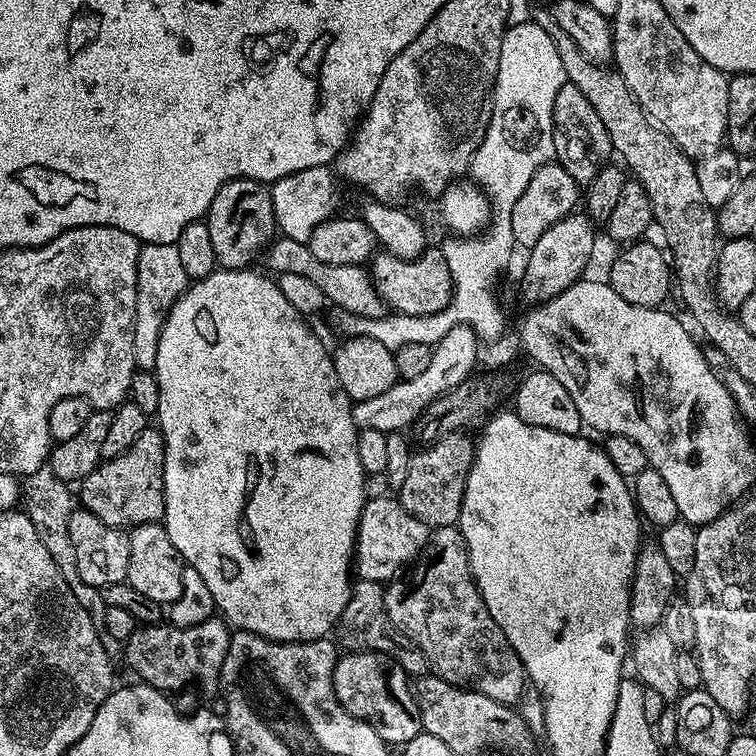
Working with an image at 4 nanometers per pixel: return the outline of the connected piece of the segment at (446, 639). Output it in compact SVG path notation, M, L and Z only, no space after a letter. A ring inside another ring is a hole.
M451 524L431 529L418 560L419 563L408 570L413 572L405 571L387 581L384 588L384 613L388 616L389 625L395 631L397 628L412 636L413 642L424 651L424 656L432 667L429 669L446 682L459 688L467 688L469 692L486 694L486 698L494 698L494 702L515 705L521 699L520 687L526 684L524 664L510 646L506 634L502 634L498 622L490 618L486 602L482 602L482 594L476 588L472 568L468 564L468 547L459 527Z

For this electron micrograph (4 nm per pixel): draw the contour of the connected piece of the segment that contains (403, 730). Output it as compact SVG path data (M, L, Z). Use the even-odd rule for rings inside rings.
M348 652L341 655L332 675L332 685L336 691L336 701L351 716L367 720L385 744L403 746L421 732L420 715L412 697L409 673L395 659L384 659L378 652Z

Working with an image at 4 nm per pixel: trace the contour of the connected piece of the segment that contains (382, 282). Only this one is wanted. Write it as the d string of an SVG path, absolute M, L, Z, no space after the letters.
M425 247L421 256L415 256L412 260L403 260L397 256L380 250L373 255L370 261L370 275L376 292L384 299L385 305L393 313L402 316L429 316L442 310L450 302L452 297L452 279L450 278L450 266L446 266L446 258L439 247Z

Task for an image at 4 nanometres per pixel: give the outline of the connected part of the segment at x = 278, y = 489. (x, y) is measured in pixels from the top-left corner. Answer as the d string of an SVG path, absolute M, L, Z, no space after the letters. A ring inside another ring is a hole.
M226 268L211 272L205 280L198 280L189 283L188 289L184 291L168 309L168 317L164 320L162 334L158 338L158 358L156 359L155 373L158 382L158 410L154 414L155 423L160 432L164 435L164 519L162 521L166 534L170 534L170 542L174 542L174 550L178 550L181 560L185 565L198 574L202 574L202 582L210 590L214 598L219 615L233 629L241 632L253 632L267 640L278 640L282 644L295 644L301 640L323 640L335 629L336 621L348 601L350 591L350 579L348 572L354 568L354 549L356 546L356 527L360 521L360 515L364 509L365 495L364 482L366 473L362 470L362 462L358 459L358 431L354 418L352 417L352 405L354 403L349 392L344 388L342 382L338 382L336 367L332 361L333 353L324 349L324 344L312 333L312 328L307 324L305 313L294 310L290 302L282 295L282 290L278 287L275 279L271 275L263 274L259 276L253 270L241 270L239 268Z

